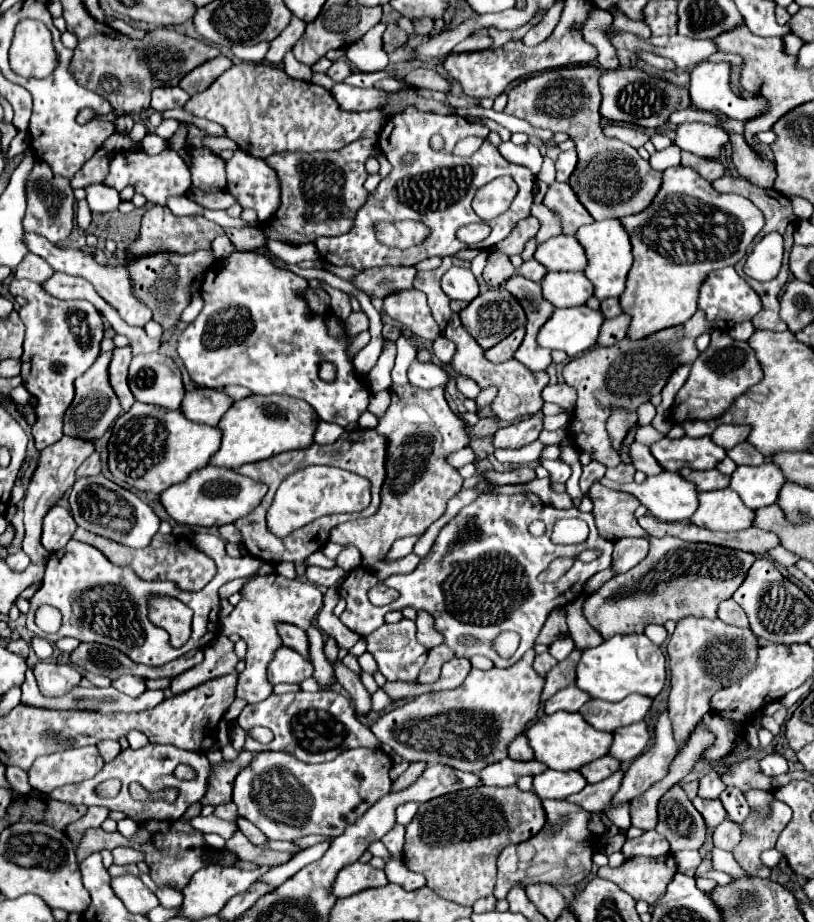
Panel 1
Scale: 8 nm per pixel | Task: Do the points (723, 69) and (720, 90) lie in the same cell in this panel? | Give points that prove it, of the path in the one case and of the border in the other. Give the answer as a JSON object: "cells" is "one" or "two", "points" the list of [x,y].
{"cells":"one","points":[[722,80]]}

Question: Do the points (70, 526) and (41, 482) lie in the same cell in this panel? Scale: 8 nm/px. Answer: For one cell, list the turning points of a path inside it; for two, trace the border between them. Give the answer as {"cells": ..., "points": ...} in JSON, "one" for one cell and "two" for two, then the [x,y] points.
{"cells":"two","points":[[49,553],[44,548],[44,546],[42,546],[41,543],[43,519],[46,517],[48,510],[51,510],[52,506],[55,506],[57,504]]}

